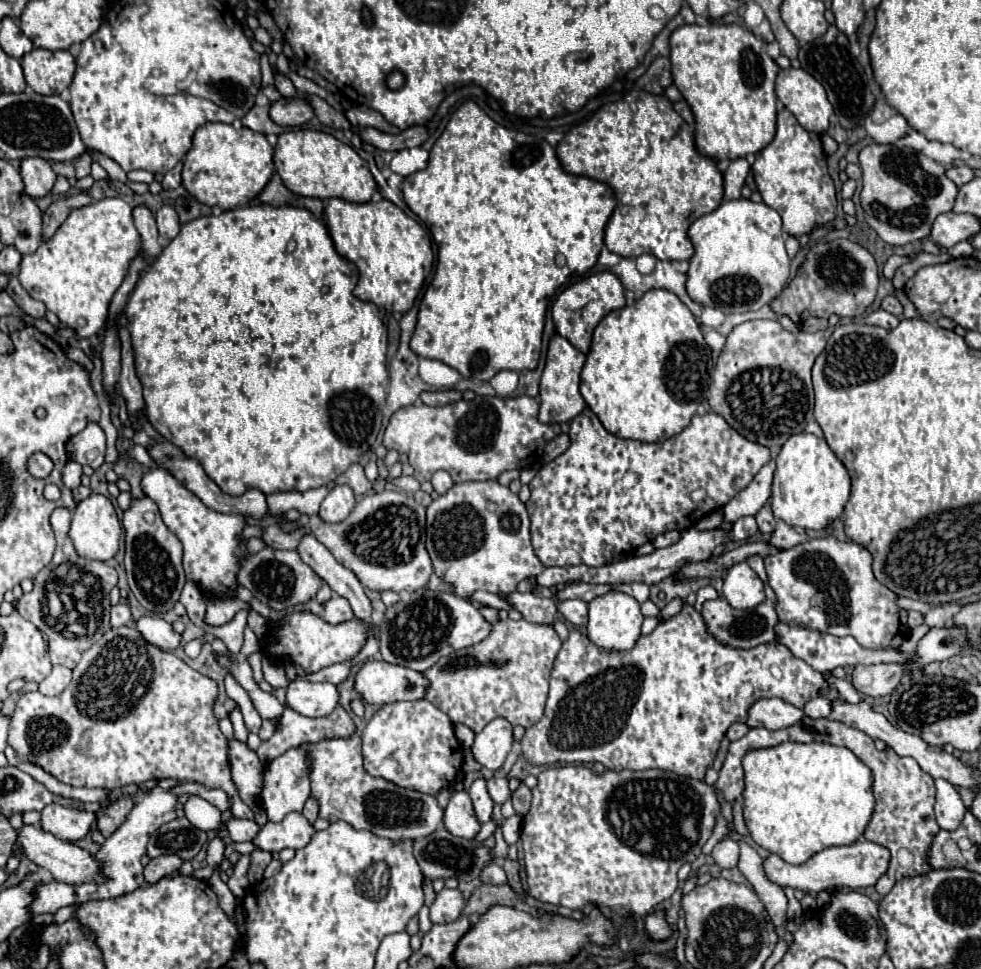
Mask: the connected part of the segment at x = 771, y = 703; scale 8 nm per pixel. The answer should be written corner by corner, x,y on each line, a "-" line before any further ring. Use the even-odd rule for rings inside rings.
759,699
749,709
749,727
765,727
765,729
785,729
797,725
805,713
783,699

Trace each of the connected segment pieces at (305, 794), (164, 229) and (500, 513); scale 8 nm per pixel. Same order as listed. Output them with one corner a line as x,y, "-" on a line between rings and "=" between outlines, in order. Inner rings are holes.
293,747
265,765
259,803
271,823
281,821
287,813
303,811
303,805
309,797
311,797
309,795
309,771
305,771
305,755
301,755
301,747
=
163,205
157,213
155,213
155,219
157,219
157,227
159,227
159,239
161,239
161,247
167,247
179,233
181,225
179,225
179,219
177,219
177,213
171,205
=
473,481
473,483
455,483
445,495
441,495
439,499
435,499
429,507
427,507
427,551
429,551
429,557
433,561
433,569
435,569
435,575
439,579
443,579
457,597
461,599
471,599
471,595
475,591
489,591
489,593
495,593
495,595
509,595
509,591
517,591
517,585
525,579
531,579
531,577
537,577
543,573
545,565
537,559
535,551
533,551
533,545
531,545
531,531
529,531
531,523
529,523
529,515
527,515
527,509
525,509
525,503
517,497
517,493
513,493
509,487
503,487
499,485
497,481

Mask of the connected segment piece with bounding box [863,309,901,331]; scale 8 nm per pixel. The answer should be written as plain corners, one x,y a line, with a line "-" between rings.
879,309
879,311
873,311
873,313
869,313
865,319
863,319
865,323
869,323
869,325
879,325
879,327
883,327
883,329
893,329
893,327
897,327
899,325
899,317
895,317
895,315
891,315
891,313
887,313
887,311
883,311
883,309

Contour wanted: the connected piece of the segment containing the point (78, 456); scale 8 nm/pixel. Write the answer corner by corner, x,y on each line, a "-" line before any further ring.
89,423
81,433
71,437
71,455
79,465
99,469
105,459
105,433
97,423

